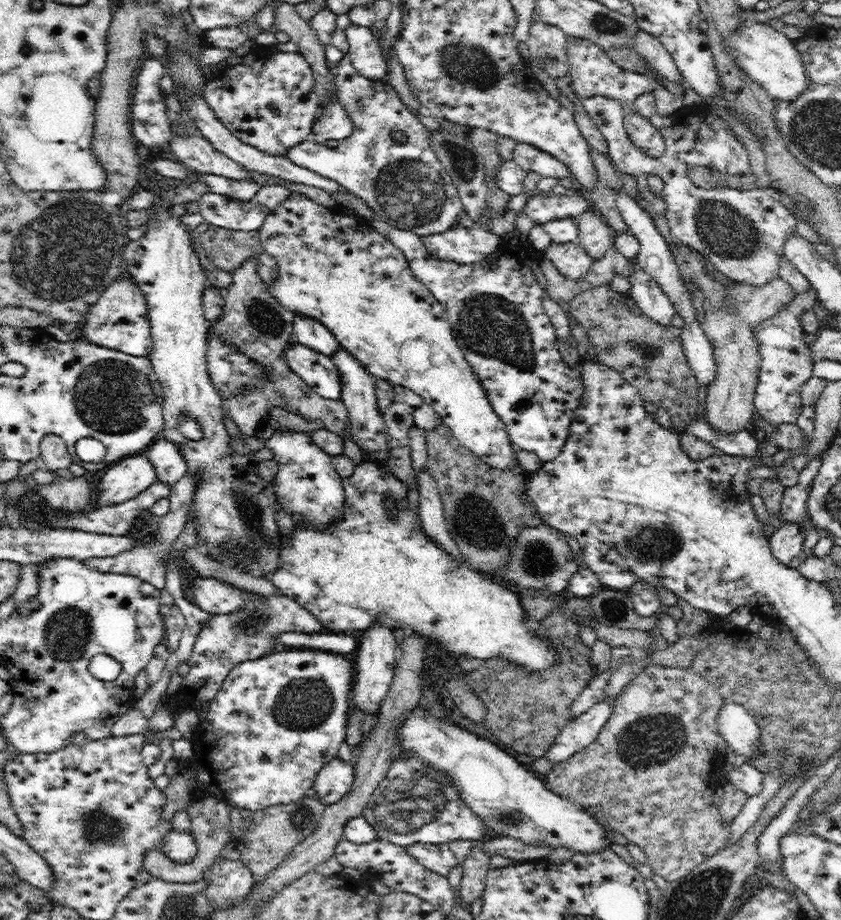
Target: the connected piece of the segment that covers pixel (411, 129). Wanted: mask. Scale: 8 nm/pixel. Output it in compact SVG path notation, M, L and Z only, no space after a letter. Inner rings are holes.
M348 51L343 53L340 62L336 65L334 86L338 93L338 101L342 103L342 107L353 120L352 134L344 140L339 140L336 147L328 147L313 139L308 139L287 150L285 155L288 159L302 168L337 182L344 191L349 191L361 198L378 218L393 222L399 232L410 231L423 237L440 234L457 226L463 204L456 185L438 161L430 144L428 129L422 126L417 115L406 107L394 87L386 80L372 80L356 73ZM395 130L405 132L406 142L396 141L392 137L392 132Z

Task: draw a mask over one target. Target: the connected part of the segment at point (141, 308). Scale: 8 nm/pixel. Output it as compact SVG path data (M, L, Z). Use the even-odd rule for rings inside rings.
M125 271L100 293L100 298L92 305L84 322L83 339L92 344L137 357L147 357L153 349L146 298L135 280Z

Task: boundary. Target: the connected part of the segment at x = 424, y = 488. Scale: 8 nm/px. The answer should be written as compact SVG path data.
M423 469L417 474L417 487L420 492L420 506L418 515L421 520L423 532L434 541L440 544L448 554L456 556L458 560L462 558L456 541L450 536L447 529L447 522L444 516L440 491L437 488L437 482L430 475L428 469Z

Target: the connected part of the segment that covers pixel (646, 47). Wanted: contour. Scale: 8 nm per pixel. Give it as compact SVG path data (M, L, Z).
M638 30L638 36L634 37L634 48L646 60L646 64L658 70L662 77L677 83L683 80L672 55L654 35Z

